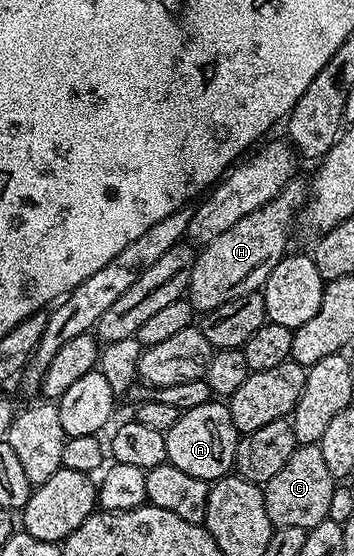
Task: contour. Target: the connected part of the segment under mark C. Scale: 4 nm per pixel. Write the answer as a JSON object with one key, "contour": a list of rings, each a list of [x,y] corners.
{"contour":[[[320,444],[300,445],[291,458],[287,458],[287,466],[263,485],[267,518],[274,529],[299,526],[308,530],[319,526],[319,522],[329,519],[334,487],[335,478],[331,470],[327,470],[327,462],[323,462]]]}

